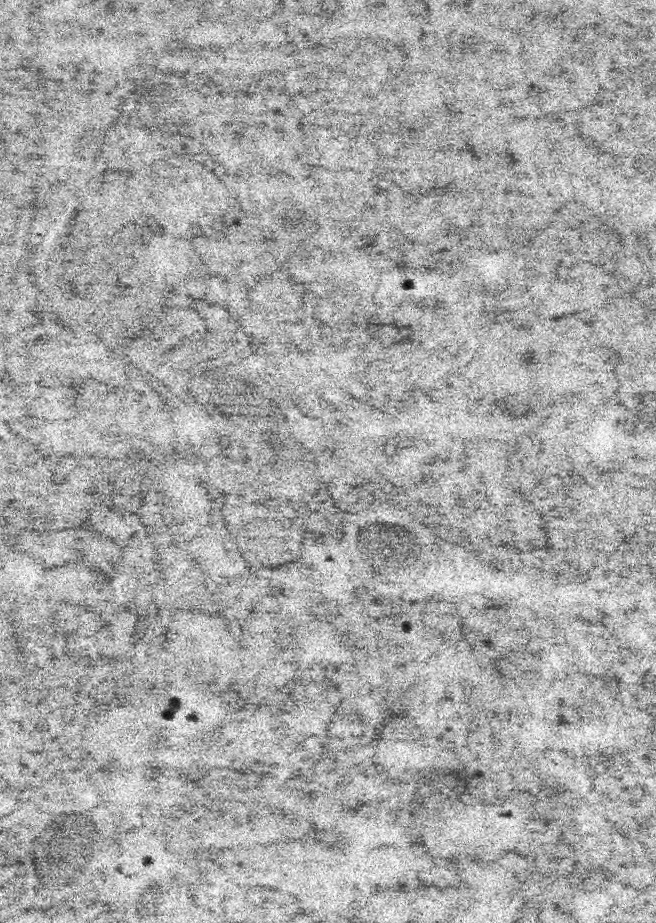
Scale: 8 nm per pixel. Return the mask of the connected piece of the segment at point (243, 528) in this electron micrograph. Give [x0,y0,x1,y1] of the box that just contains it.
[222,489,301,573]

